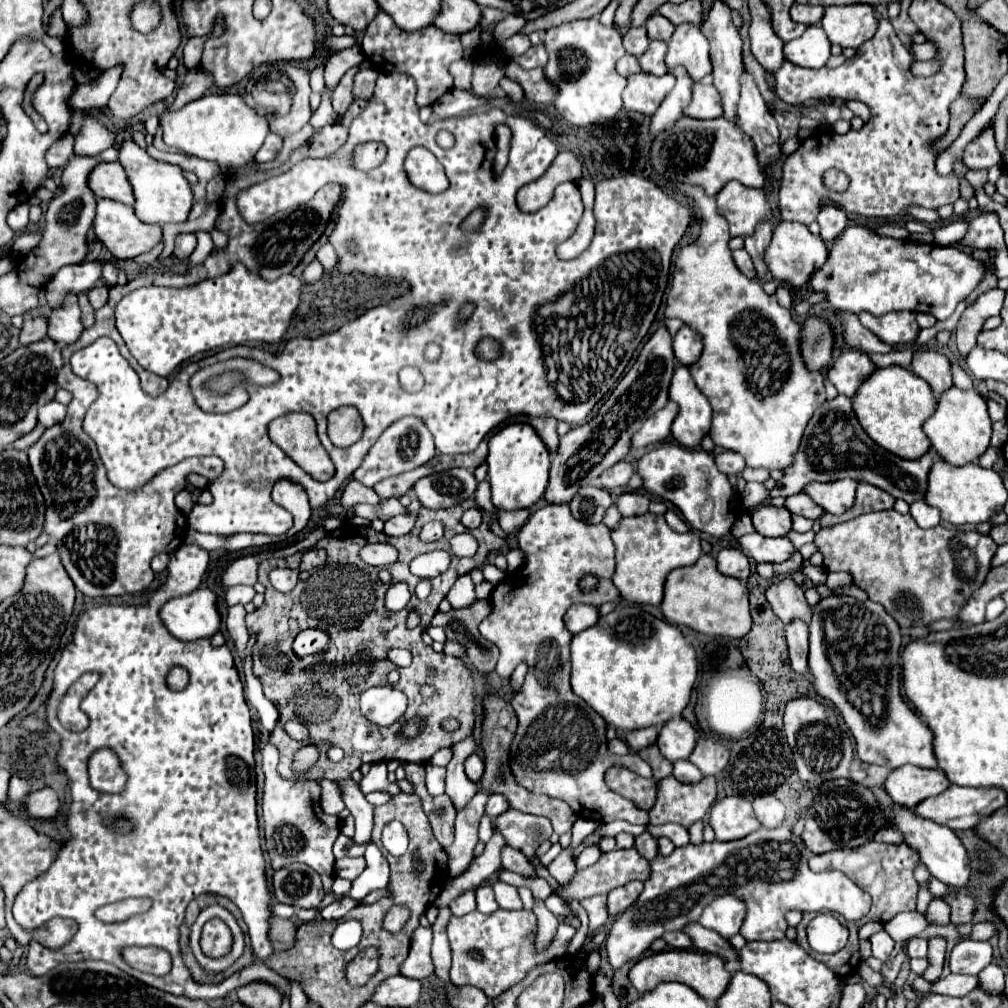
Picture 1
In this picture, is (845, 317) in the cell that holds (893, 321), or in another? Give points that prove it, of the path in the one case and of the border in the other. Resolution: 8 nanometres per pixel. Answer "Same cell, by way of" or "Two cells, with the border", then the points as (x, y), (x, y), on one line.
Two cells, with the border (859, 315), (860, 322), (864, 328), (870, 330), (882, 342), (888, 343), (894, 348)

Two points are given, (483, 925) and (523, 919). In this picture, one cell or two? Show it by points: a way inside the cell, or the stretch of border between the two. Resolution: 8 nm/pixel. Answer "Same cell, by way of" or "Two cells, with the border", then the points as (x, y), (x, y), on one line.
Same cell, by way of (489, 923), (501, 936)

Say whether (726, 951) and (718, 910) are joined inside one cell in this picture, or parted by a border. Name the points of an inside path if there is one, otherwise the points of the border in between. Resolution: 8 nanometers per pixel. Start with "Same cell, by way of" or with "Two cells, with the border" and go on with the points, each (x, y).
Two cells, with the border (698, 922), (704, 928), (716, 931), (718, 934), (720, 934), (720, 936), (723, 936), (724, 938), (728, 939)

